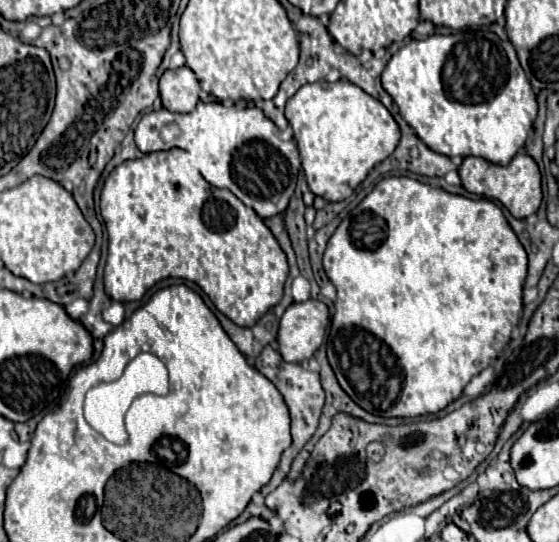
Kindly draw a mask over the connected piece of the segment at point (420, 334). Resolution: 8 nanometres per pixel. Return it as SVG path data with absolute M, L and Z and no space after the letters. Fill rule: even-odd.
M410 177L382 179L374 187L374 191L366 195L366 199L356 209L352 209L350 215L338 225L324 253L324 271L338 291L328 335L328 361L340 387L356 405L380 417L420 417L446 409L462 395L468 381L482 369L490 367L498 353L502 353L502 349L508 345L512 329L518 325L522 313L522 285L526 279L526 269L526 251L522 249L522 243L518 241L516 233L512 231L512 227L504 219L502 209L496 203L488 199L468 199L462 195L446 193L442 189L432 189L430 185L424 185Z

